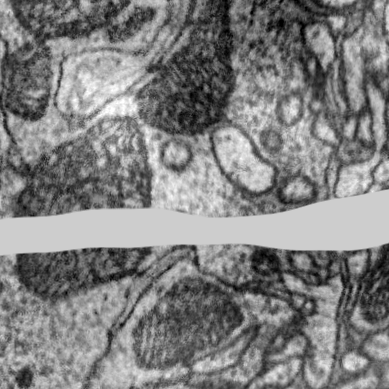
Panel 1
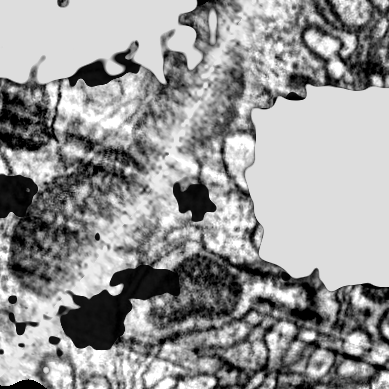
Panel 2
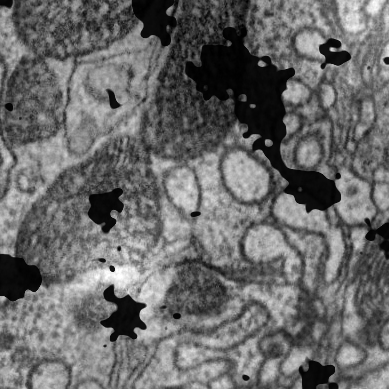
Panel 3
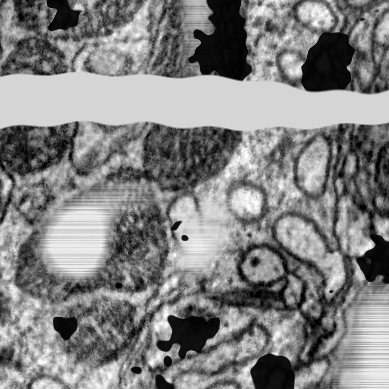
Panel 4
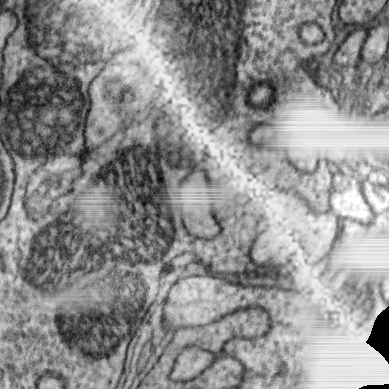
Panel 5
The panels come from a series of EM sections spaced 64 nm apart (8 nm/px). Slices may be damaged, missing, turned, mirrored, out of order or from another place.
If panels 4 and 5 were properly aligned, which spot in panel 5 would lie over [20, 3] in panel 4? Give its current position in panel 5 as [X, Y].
[28, 32]

